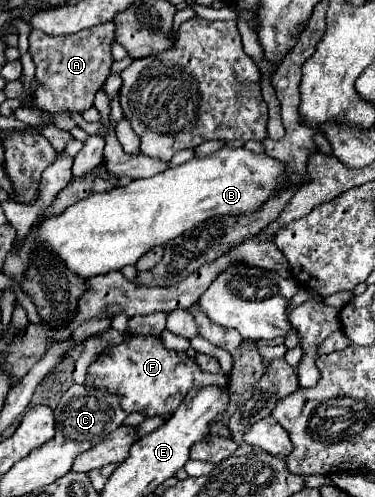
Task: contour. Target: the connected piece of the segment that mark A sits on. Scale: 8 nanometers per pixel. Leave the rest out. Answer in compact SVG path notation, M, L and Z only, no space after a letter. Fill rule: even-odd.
M105 22L69 36L49 36L39 30L29 34L29 52L35 62L35 78L41 82L39 90L33 94L35 108L51 112L55 126L61 130L75 128L71 112L83 112L93 106L97 90L103 88L109 78L111 64L111 42L115 40L115 24Z

